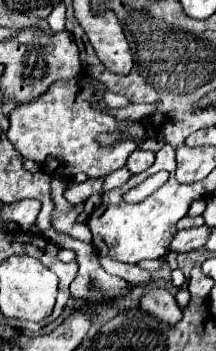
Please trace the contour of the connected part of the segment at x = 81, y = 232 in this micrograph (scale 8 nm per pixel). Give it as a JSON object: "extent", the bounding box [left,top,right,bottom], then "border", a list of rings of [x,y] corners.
{"extent":[51,177,91,244],"border":[[[53,177],[51,181],[51,194],[55,204],[53,212],[53,222],[51,226],[59,232],[69,234],[71,238],[75,236],[77,240],[85,240],[91,244],[91,232],[87,224],[77,224],[76,218],[83,211],[84,205],[73,206],[64,197],[64,191],[68,181],[60,177]]]}

